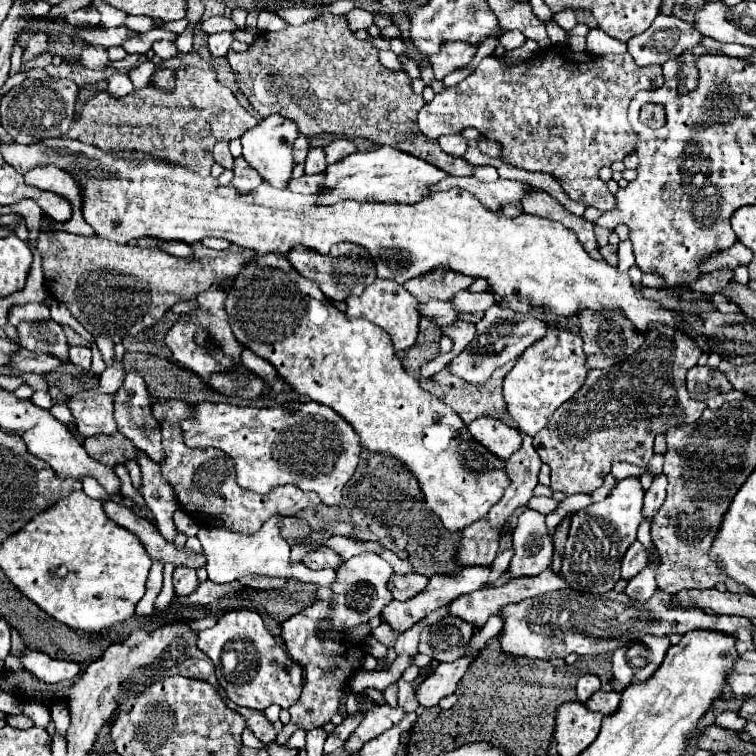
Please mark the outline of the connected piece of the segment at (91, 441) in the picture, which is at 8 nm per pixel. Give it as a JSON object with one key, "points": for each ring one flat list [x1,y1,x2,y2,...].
{"points":[[98,433,94,437,84,439,84,449,88,451,90,457,94,457,96,461,108,465,108,467,116,467,116,465,124,465,128,459,136,459,138,451,134,449,132,441,126,439,122,433,112,433,112,435,104,435]]}

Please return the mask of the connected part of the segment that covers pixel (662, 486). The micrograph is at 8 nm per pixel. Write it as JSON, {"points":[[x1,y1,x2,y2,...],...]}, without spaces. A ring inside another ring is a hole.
{"points":[[660,475,660,477,654,477,652,481,652,487,646,491,644,495,644,519,652,521,654,519,654,513,658,513,658,509,662,507,662,501,666,497,666,477]]}

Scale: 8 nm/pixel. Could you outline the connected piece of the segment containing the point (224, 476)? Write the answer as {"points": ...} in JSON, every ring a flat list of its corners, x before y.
{"points":[[166,399,152,405,152,415,162,423,162,445,166,459,160,465,162,475,172,483,176,497,182,509,194,517,200,525,208,527,226,527,242,533,256,533,272,515,286,513,296,515,306,507,316,507,320,497,316,493,306,493,296,485,282,485,269,493,255,493,242,489,234,477,232,459,220,449,190,449,182,441,182,431,178,429,180,421,192,415,192,409,184,401]]}

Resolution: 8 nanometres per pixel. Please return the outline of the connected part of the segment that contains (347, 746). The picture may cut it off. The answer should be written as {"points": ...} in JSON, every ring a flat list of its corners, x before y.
{"points":[[374,705,368,711,364,711,364,719,362,723,354,729,354,733,346,739,344,743,344,751,346,755,354,755,362,749,364,743,368,743,370,739,378,737,380,733,388,731,390,727,394,727,396,723,400,723,400,719,406,713,400,707,390,707,390,705]]}

